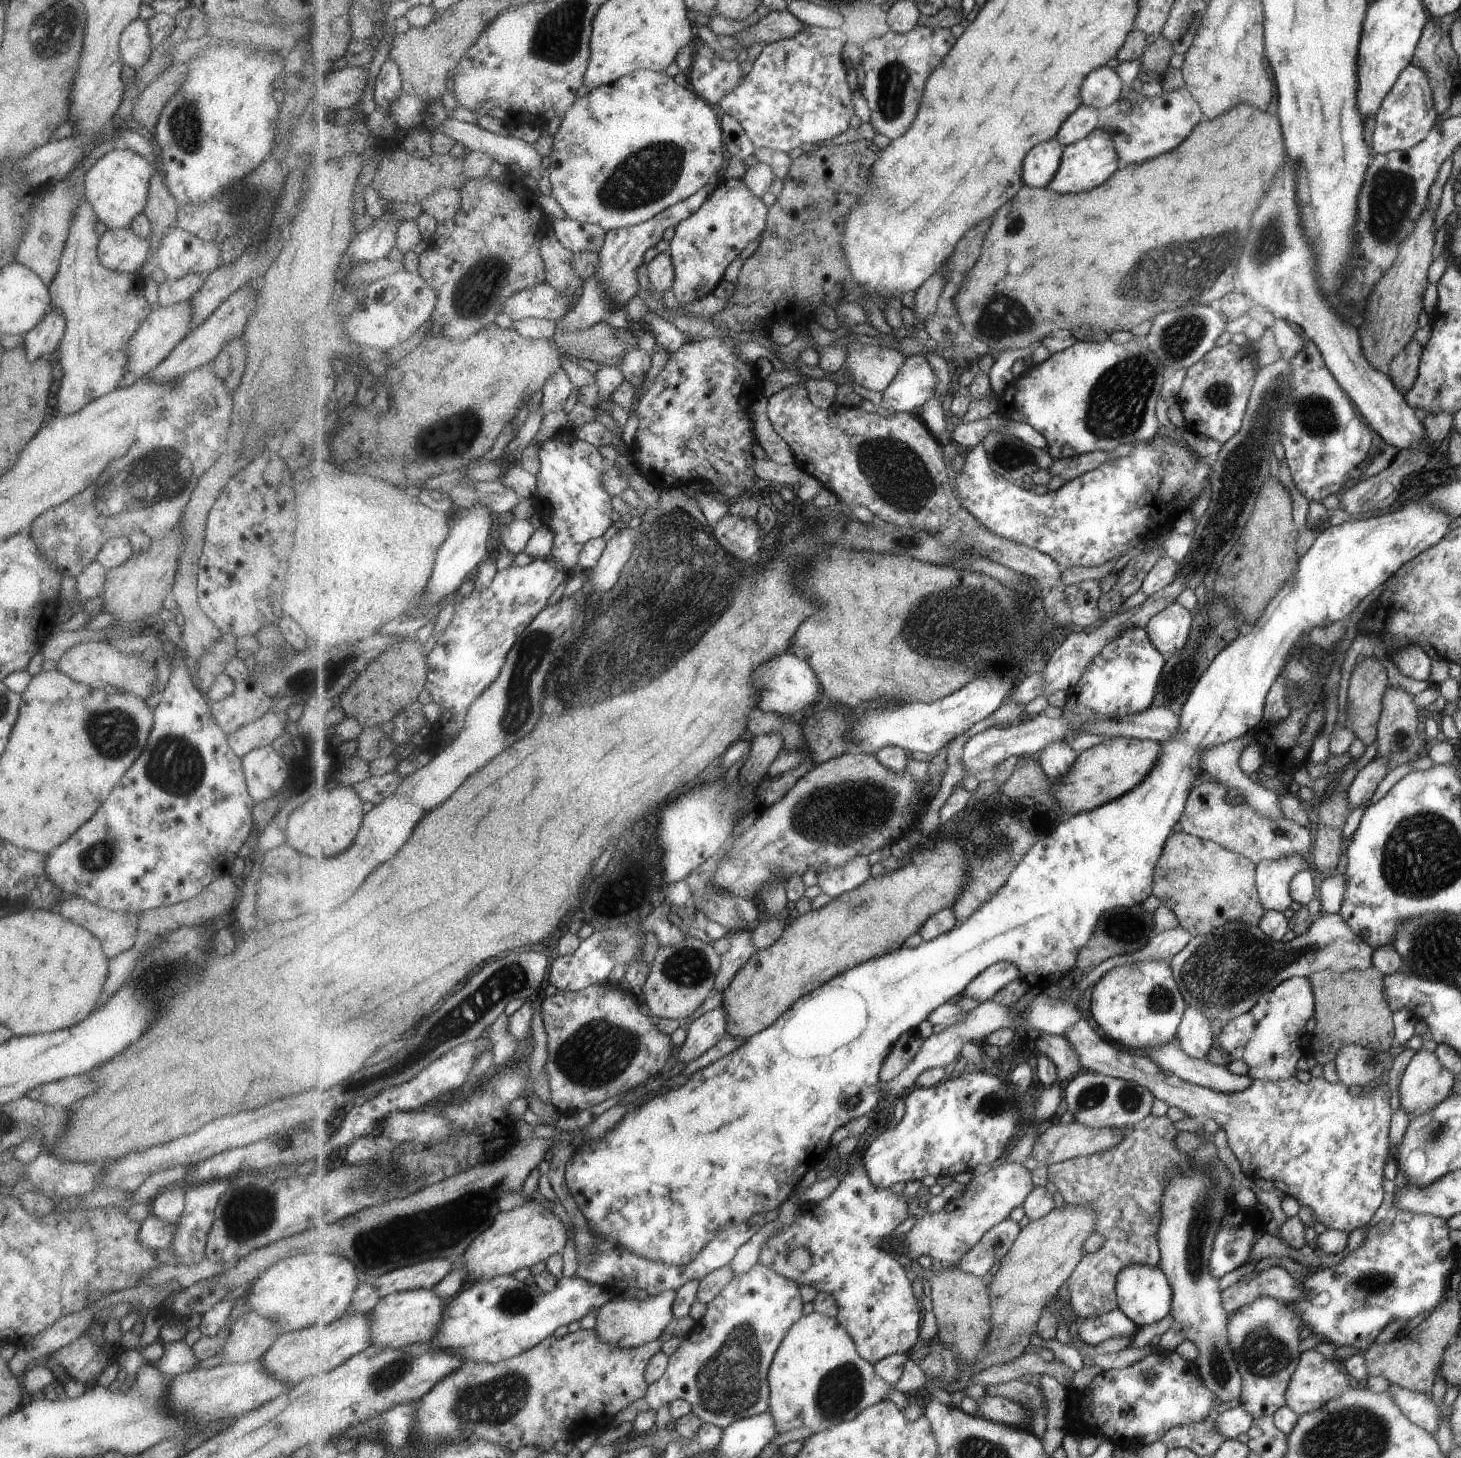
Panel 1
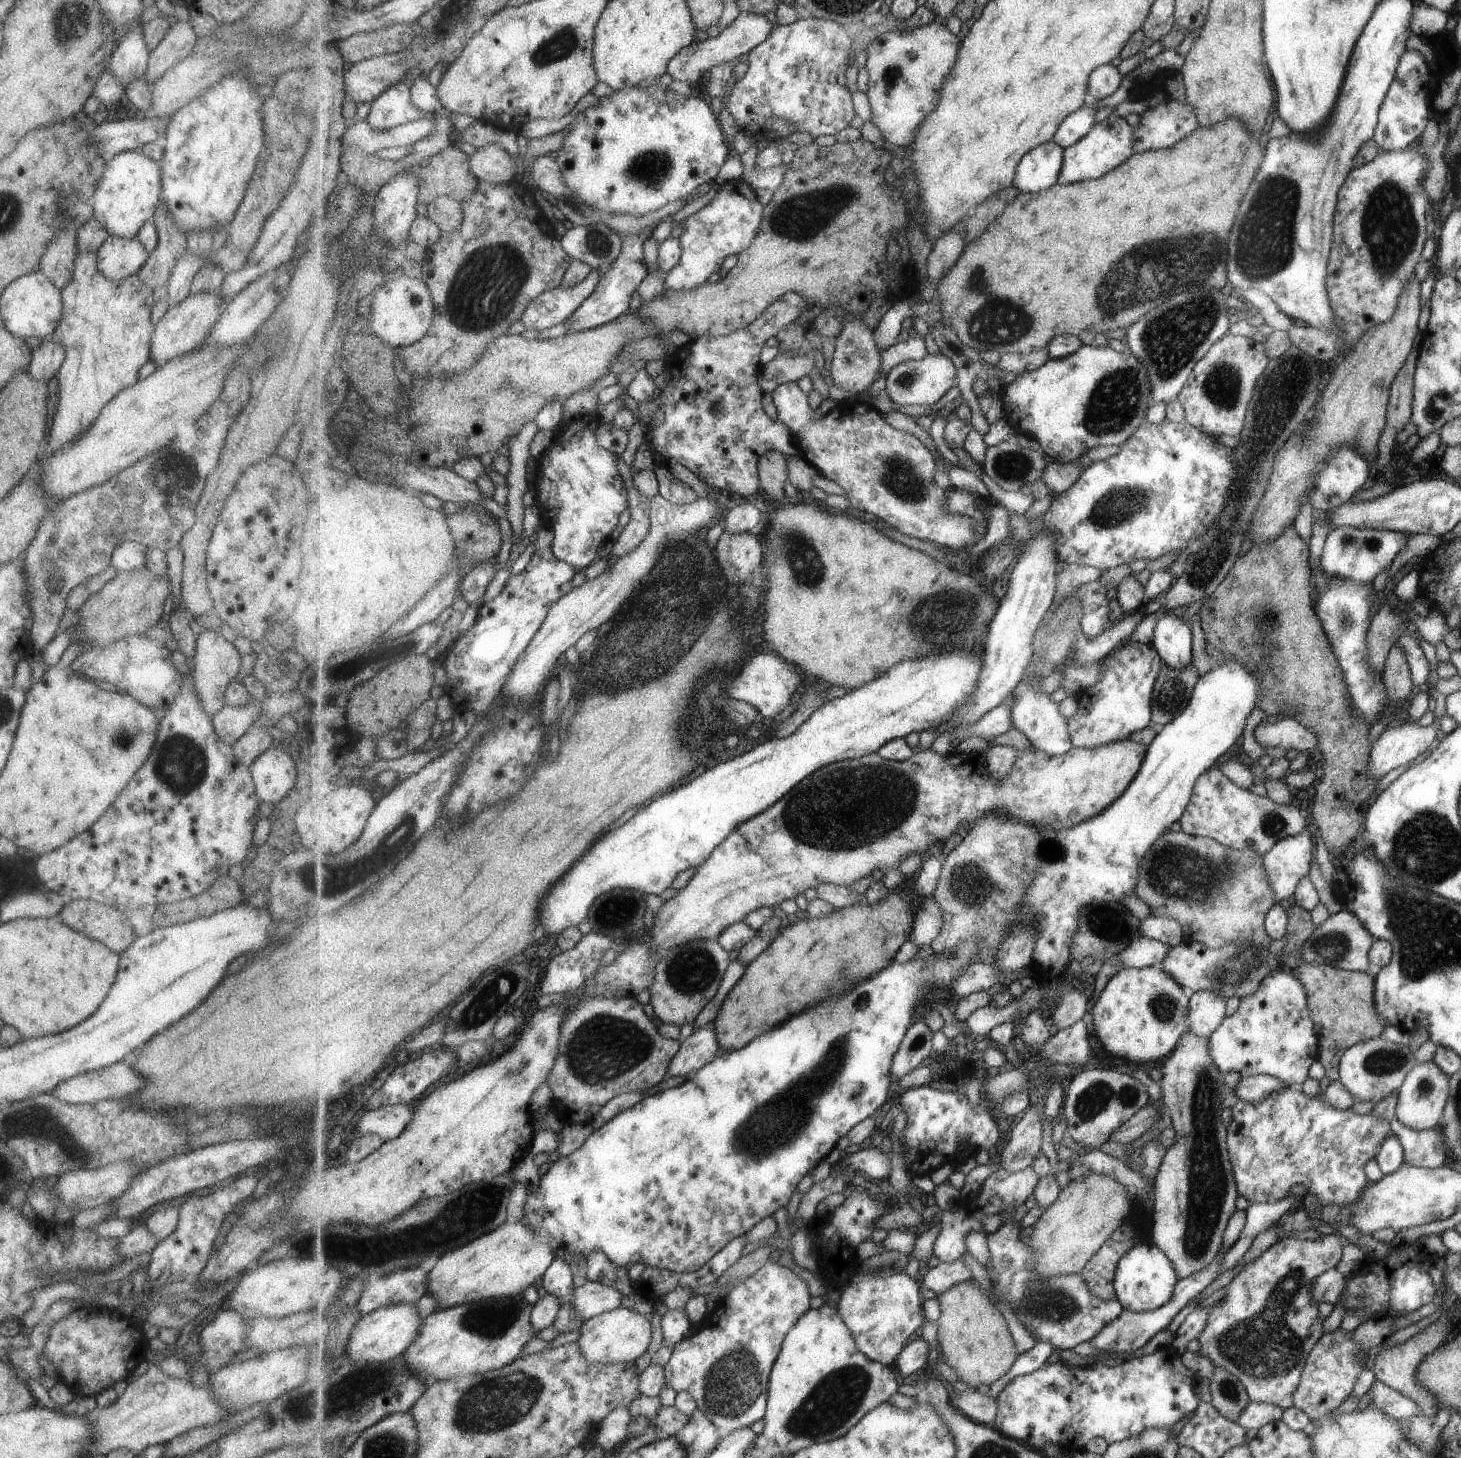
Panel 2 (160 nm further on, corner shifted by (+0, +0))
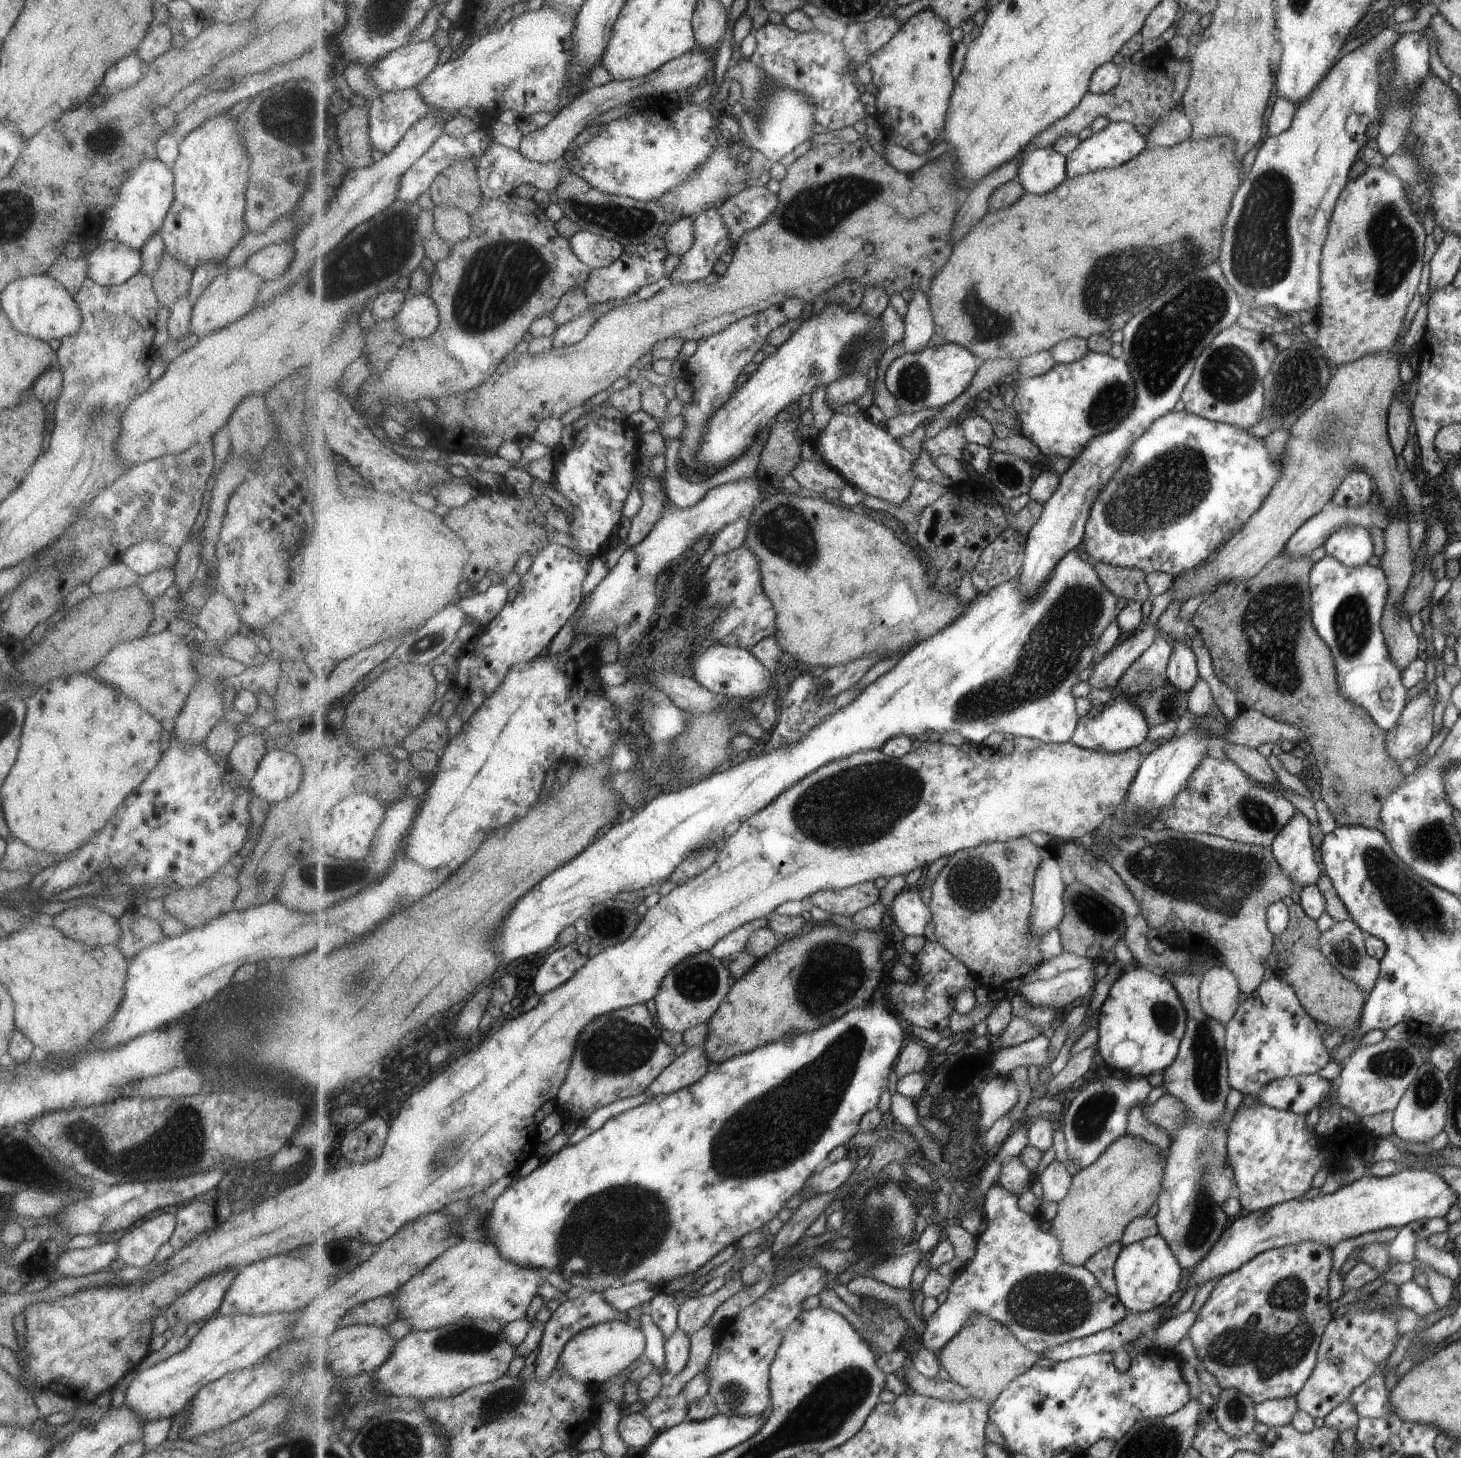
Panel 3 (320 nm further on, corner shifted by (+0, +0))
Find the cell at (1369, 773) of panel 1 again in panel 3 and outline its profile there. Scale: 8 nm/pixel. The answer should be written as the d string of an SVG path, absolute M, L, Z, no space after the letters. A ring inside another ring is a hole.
M1424 689L1406 703L1398 723L1386 732L1386 751L1401 763L1425 749L1434 735L1433 700Z

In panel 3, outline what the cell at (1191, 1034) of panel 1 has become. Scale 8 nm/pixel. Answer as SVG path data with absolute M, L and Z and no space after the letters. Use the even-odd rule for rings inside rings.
M1210 967L1200 977L1198 1001L1202 1011L1225 1024L1237 1010L1240 990L1236 976L1225 967Z

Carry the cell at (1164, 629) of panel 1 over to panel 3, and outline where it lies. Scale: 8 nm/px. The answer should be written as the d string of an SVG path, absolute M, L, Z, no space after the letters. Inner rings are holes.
M1185 638L1172 641L1172 651L1169 655L1163 678L1179 691L1189 691L1199 678L1195 657Z

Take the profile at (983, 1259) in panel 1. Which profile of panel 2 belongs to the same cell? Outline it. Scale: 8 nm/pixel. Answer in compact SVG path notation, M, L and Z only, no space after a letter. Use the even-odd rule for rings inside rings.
M963 1258L956 1262L944 1262L928 1270L926 1276L921 1279L921 1285L933 1291L937 1295L947 1292L949 1288L953 1288L955 1284L960 1284L961 1281L969 1281L973 1279L973 1270L969 1266L967 1260Z

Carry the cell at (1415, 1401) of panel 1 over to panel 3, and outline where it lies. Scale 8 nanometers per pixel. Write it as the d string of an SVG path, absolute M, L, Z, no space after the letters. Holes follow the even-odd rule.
M1381 1363L1378 1370L1364 1383L1356 1386L1346 1398L1355 1409L1359 1419L1394 1414L1392 1406L1388 1403L1388 1390L1384 1387L1381 1376L1384 1365Z

